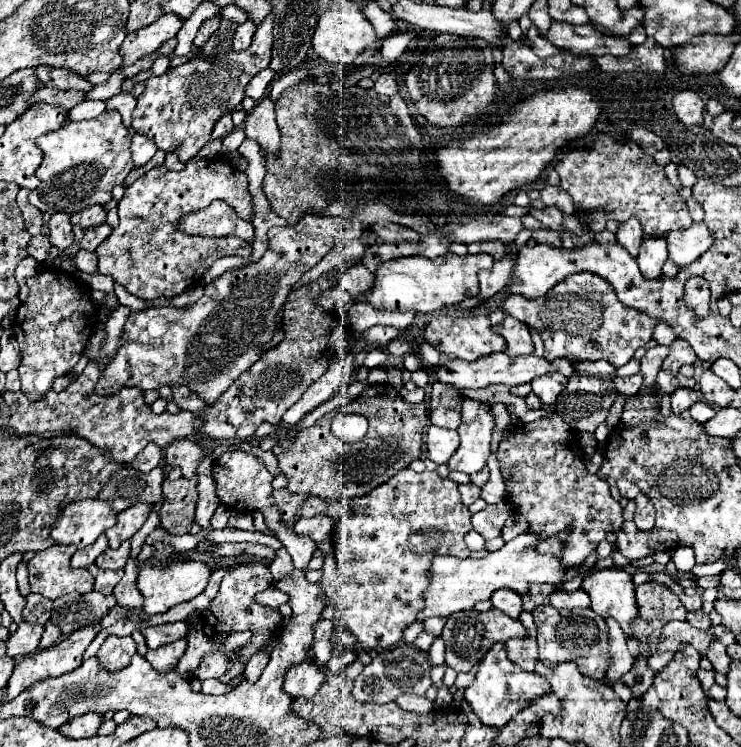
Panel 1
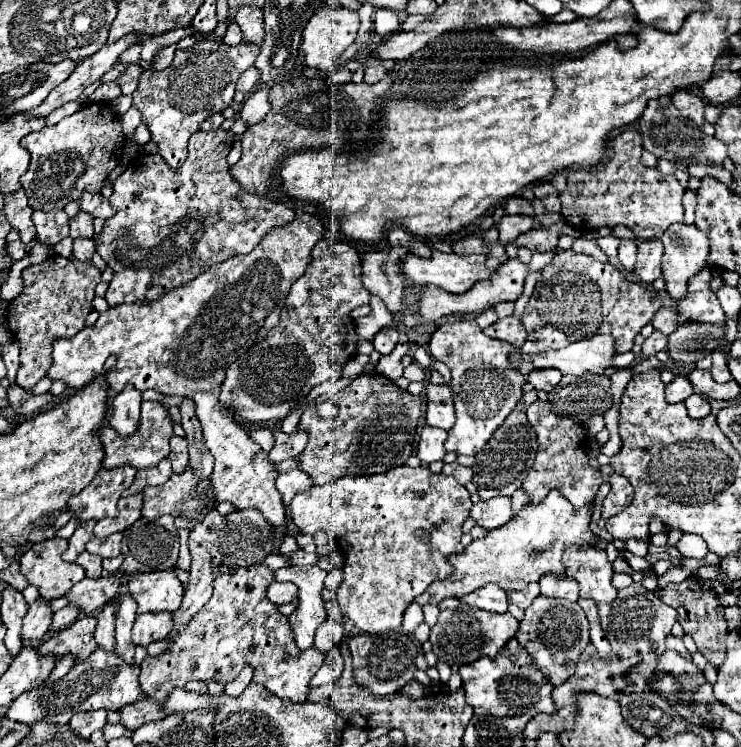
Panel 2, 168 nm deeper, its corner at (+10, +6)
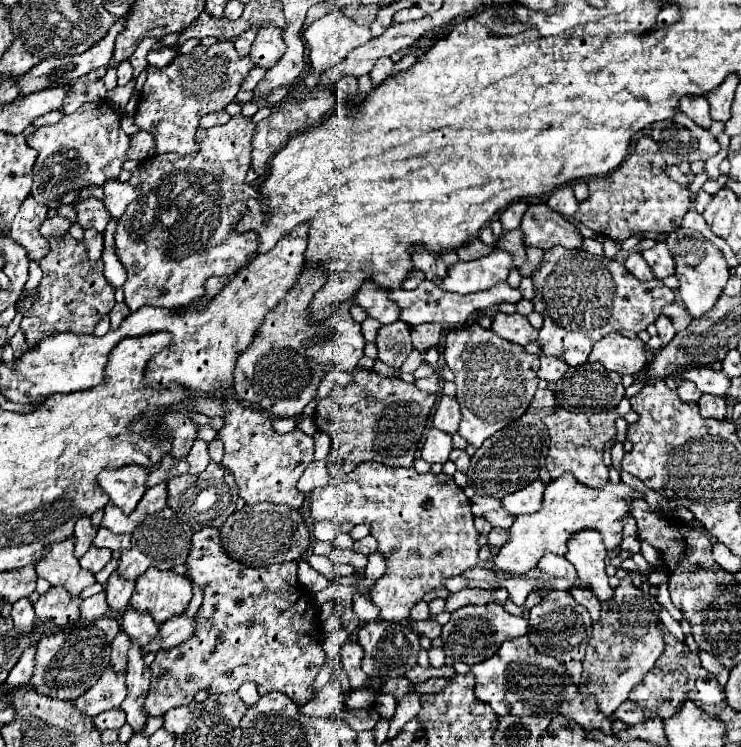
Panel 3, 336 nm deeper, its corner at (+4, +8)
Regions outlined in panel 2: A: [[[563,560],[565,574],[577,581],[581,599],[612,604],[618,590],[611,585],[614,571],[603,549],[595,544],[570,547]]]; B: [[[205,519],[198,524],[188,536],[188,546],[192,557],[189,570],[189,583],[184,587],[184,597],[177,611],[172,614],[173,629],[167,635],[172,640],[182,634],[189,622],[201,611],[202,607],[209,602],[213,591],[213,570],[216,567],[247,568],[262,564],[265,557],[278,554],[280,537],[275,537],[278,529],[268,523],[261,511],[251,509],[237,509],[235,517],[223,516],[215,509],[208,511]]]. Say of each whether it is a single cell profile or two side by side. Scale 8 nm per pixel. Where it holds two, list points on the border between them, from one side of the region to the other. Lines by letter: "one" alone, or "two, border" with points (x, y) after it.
A: one
B: one

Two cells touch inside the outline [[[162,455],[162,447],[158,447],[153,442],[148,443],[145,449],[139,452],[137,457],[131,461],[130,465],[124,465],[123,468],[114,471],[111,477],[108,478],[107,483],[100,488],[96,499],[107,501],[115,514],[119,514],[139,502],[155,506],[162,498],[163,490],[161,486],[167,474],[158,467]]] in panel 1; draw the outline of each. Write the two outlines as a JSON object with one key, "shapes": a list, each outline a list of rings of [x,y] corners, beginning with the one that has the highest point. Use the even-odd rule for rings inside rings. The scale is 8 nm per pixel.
{"shapes":[[[[150,442],[145,446],[143,451],[137,454],[137,457],[131,461],[131,468],[138,469],[143,473],[150,473],[153,469],[158,468],[162,460],[163,449],[155,443]]],[[[124,465],[123,468],[114,471],[107,483],[102,485],[96,499],[107,501],[115,514],[139,502],[155,506],[162,498],[161,486],[166,474],[159,467],[150,473],[143,473],[130,465]]]]}

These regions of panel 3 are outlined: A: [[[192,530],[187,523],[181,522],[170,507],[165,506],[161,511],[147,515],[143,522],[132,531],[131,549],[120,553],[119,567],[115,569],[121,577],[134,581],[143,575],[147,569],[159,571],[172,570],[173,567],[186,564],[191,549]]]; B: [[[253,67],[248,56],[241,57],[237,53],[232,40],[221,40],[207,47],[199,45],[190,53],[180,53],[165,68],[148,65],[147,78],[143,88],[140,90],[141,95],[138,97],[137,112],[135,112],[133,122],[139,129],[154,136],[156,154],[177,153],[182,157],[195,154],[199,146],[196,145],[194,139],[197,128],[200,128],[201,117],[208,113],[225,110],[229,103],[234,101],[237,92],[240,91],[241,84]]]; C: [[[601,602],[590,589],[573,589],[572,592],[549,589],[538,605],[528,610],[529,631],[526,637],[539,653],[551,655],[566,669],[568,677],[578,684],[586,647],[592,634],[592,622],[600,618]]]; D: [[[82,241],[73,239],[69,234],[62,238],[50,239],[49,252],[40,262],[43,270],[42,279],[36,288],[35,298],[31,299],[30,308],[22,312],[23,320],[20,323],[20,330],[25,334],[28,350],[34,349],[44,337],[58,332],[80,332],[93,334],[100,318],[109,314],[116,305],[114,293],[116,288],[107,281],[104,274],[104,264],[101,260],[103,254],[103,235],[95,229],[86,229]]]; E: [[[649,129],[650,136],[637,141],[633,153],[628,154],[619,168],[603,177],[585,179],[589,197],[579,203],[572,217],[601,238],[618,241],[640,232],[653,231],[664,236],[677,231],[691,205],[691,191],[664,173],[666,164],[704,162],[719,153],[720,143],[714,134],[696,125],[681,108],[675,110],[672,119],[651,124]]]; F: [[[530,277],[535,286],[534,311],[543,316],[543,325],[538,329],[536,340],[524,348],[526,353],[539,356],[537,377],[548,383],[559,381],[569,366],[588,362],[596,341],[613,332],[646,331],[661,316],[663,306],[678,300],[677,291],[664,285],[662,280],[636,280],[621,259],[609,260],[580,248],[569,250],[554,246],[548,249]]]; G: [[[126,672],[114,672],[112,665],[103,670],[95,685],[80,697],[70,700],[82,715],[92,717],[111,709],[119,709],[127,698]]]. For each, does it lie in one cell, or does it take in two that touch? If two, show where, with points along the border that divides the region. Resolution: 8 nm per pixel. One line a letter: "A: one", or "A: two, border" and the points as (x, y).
A: one
B: one
C: two, border (571, 592), (570, 594), (587, 610), (592, 621)
D: two, border (82, 239), (86, 254), (92, 260), (100, 260)
E: two, border (650, 135), (658, 148), (658, 153), (666, 163)
F: two, border (539, 356), (541, 354), (556, 356), (570, 365)
G: one

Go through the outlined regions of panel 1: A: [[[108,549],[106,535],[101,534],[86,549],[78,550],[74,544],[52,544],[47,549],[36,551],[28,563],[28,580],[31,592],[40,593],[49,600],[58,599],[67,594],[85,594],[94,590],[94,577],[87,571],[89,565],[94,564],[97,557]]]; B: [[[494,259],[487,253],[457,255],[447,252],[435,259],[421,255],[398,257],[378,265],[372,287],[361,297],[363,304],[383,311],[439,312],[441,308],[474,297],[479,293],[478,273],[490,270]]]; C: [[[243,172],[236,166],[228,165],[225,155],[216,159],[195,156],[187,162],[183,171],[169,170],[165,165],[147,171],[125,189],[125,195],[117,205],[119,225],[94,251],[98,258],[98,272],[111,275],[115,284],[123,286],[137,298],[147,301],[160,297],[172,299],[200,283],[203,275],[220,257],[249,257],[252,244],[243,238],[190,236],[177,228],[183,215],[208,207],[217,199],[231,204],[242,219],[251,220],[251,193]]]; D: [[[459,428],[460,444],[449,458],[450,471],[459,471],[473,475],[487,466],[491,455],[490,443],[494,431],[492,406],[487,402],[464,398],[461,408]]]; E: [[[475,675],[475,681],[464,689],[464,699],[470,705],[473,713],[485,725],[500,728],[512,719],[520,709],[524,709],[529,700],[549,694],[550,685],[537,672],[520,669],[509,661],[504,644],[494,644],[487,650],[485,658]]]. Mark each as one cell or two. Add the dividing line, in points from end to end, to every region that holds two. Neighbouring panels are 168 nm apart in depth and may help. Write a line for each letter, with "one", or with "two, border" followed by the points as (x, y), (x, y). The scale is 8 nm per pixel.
A: two, border (78, 550), (70, 558), (69, 563), (74, 567), (86, 568)
B: one
C: one
D: one
E: one

